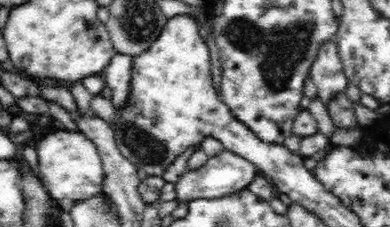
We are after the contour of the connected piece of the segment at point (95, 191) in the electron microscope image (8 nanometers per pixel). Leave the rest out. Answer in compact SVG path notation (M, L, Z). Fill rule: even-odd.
M53 129L49 131L52 135L44 137L36 147L40 179L44 181L43 186L49 195L57 200L73 204L103 193L103 163L94 143L81 132Z

